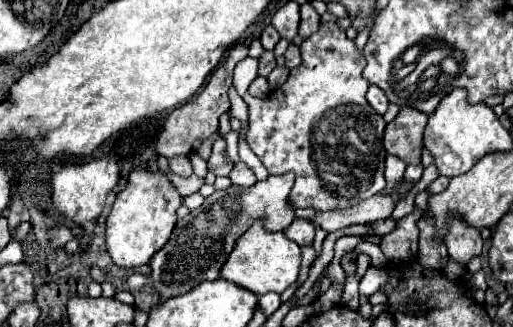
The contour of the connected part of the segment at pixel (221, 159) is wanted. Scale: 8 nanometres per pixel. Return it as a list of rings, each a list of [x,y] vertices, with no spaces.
[[[220,136],[216,142],[214,142],[214,148],[212,148],[212,156],[208,160],[208,168],[210,172],[218,174],[218,176],[228,176],[230,170],[232,170],[232,160],[228,158],[226,154],[226,140]]]

